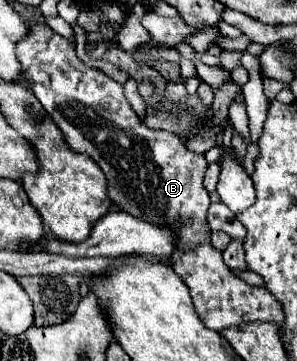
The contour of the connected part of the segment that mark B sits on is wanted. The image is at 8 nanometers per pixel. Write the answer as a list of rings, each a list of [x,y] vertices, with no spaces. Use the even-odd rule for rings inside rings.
[[[29,22],[27,36],[17,42],[17,60],[23,68],[23,78],[59,126],[65,144],[73,148],[73,152],[91,156],[103,170],[111,204],[149,224],[175,230],[177,238],[169,264],[187,284],[201,322],[215,332],[247,322],[275,322],[281,328],[281,304],[267,290],[249,286],[233,276],[221,252],[213,250],[209,242],[207,208],[211,200],[203,188],[203,174],[207,170],[205,156],[191,152],[185,142],[171,132],[143,126],[123,96],[123,84],[97,68],[89,68],[77,56],[73,44],[49,26]]]

